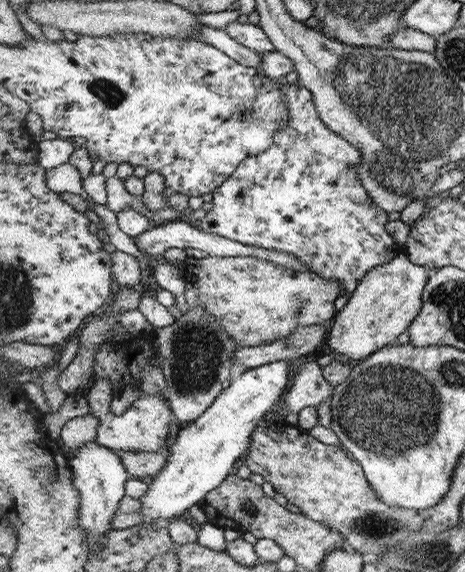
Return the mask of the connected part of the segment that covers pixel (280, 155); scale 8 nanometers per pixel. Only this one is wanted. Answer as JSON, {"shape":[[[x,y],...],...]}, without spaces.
{"shape":[[[283,80],[280,86],[289,106],[287,128],[277,132],[268,150],[241,162],[236,172],[212,192],[213,207],[198,226],[209,234],[241,244],[282,250],[298,258],[315,274],[338,280],[340,294],[350,292],[351,295],[366,274],[404,253],[405,249],[395,246],[393,238],[385,232],[387,214],[374,203],[361,178],[357,176],[357,167],[361,164],[361,154],[357,147],[325,126],[316,110],[312,92],[307,87]]]}

